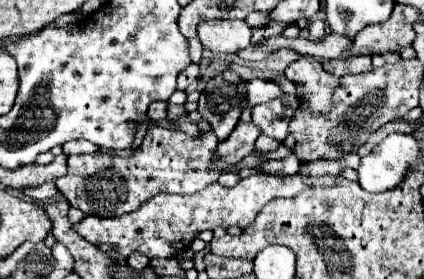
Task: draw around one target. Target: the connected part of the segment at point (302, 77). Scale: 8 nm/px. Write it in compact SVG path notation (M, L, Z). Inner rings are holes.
M305 55L293 61L285 69L285 77L299 87L301 103L309 103L313 111L321 113L327 113L331 109L331 97L339 77L327 73L317 59Z

